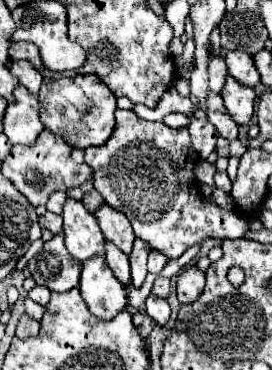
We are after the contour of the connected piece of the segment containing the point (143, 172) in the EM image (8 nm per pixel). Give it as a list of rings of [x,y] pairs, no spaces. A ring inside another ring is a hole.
[[[133,110],[115,112],[117,126],[113,136],[101,144],[85,150],[85,164],[93,170],[93,186],[103,196],[105,204],[123,212],[133,224],[135,236],[147,240],[151,248],[163,252],[167,258],[179,258],[187,248],[205,240],[239,240],[249,230],[249,224],[243,216],[237,216],[233,210],[219,208],[217,204],[203,204],[199,198],[195,166],[199,164],[199,154],[191,144],[187,128],[169,128],[163,122],[149,122],[139,118]]]

